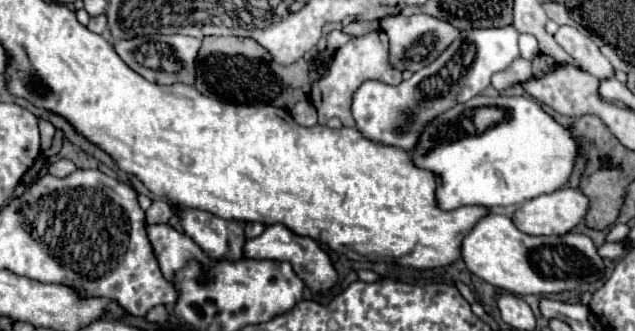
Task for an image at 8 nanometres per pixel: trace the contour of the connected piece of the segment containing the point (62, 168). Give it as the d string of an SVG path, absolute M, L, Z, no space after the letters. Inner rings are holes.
M61 158L61 160L57 160L55 164L49 166L49 172L55 174L55 176L67 176L67 174L71 174L75 170L77 170L77 166L67 158Z

